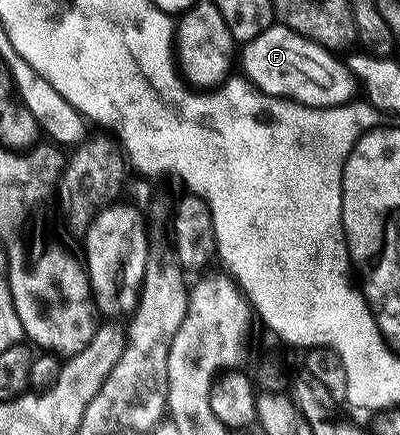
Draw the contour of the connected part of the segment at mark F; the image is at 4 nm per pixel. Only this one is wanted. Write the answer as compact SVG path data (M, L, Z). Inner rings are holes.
M274 23L242 47L244 75L268 95L293 98L309 107L335 107L356 99L359 81L348 63L318 42Z

